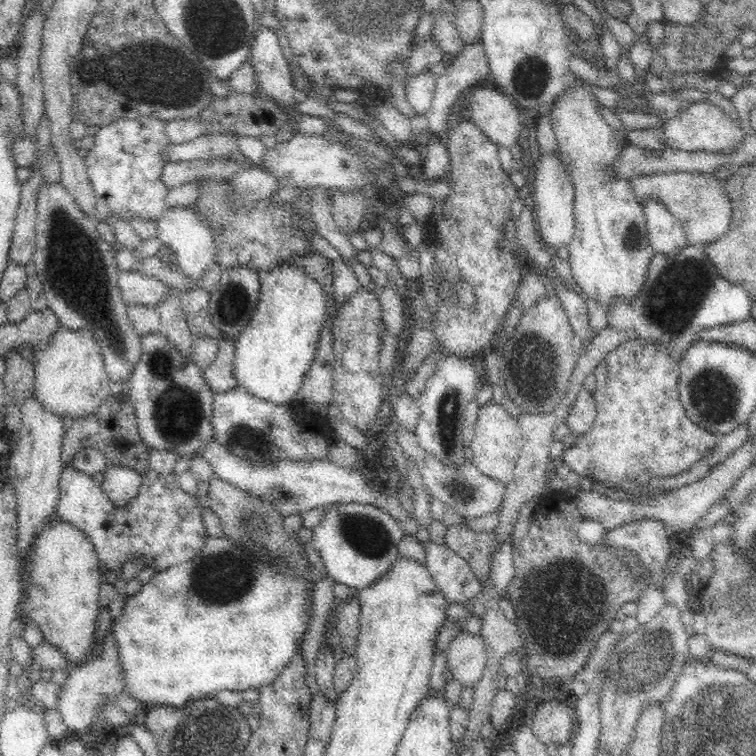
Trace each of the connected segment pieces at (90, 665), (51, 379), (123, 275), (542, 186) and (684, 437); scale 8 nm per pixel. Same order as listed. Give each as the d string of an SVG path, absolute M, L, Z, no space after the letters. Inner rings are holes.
M111 630L105 644L105 654L100 659L90 659L90 662L74 666L66 678L66 684L58 693L55 710L70 732L77 734L81 730L90 729L98 708L102 704L113 704L114 696L124 690L120 665L118 665L120 660L116 657L116 645Z
M60 328L52 342L48 346L40 346L34 348L36 358L34 358L34 386L29 394L36 395L44 407L56 412L56 414L64 415L64 418L75 419L76 417L92 414L100 403L103 403L110 396L110 376L104 365L104 355L102 355L102 347L98 337L88 329L68 330Z
M119 269L117 283L121 299L127 308L133 305L157 307L159 300L170 287L153 278L144 278L135 270L123 271L122 269Z
M553 154L541 156L537 167L536 180L534 184L534 196L536 198L538 209L536 218L538 218L538 232L540 242L545 249L555 253L560 249L570 249L575 240L576 220L574 218L575 190L570 187L570 178L564 175L562 165Z
M628 339L624 342L624 344L617 346L616 350L610 352L610 354L604 358L604 362L601 362L598 365L598 368L594 370L596 377L594 399L596 399L596 405L598 405L596 422L592 424L592 428L590 428L586 434L583 434L578 438L577 445L574 445L571 448L567 447L562 459L557 461L566 463L572 469L572 472L575 472L578 476L588 476L588 478L594 478L596 482L602 482L602 484L605 484L608 487L615 486L631 492L638 492L639 490L644 491L644 496L642 498L633 499L634 501L641 501L642 499L647 499L648 497L654 497L645 494L648 482L651 479L653 480L655 478L656 480L658 476L672 476L688 471L692 468L692 466L694 466L694 464L704 459L704 452L712 450L712 447L716 448L719 438L709 431L700 428L696 423L692 422L691 418L688 418L688 415L685 413L685 408L682 406L679 395L679 372L680 364L667 353L667 350L663 346L659 346L659 344L649 344L649 342L644 342L643 340Z

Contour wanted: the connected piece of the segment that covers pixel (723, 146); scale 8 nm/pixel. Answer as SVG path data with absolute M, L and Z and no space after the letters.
M708 101L684 104L675 116L666 120L660 130L662 146L682 152L724 152L735 149L743 141L745 134L730 116Z

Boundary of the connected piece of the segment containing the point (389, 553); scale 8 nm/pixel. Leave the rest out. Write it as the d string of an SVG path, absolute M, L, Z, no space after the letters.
M341 503L338 512L331 512L315 529L312 547L319 553L328 574L350 590L374 586L400 560L398 544L406 538L400 519L388 511L366 503Z

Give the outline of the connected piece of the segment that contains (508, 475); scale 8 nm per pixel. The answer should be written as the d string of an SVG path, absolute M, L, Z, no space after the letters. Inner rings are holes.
M490 402L479 408L469 457L480 474L496 482L510 484L523 450L522 446L523 440L517 420L512 419L501 405Z

